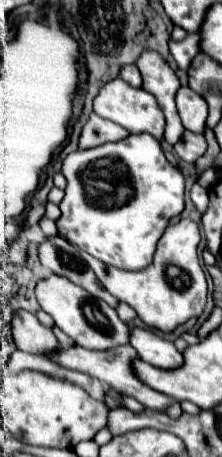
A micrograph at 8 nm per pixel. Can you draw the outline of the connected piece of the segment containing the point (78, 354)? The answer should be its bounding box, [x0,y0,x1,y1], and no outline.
[49,343,173,411]

